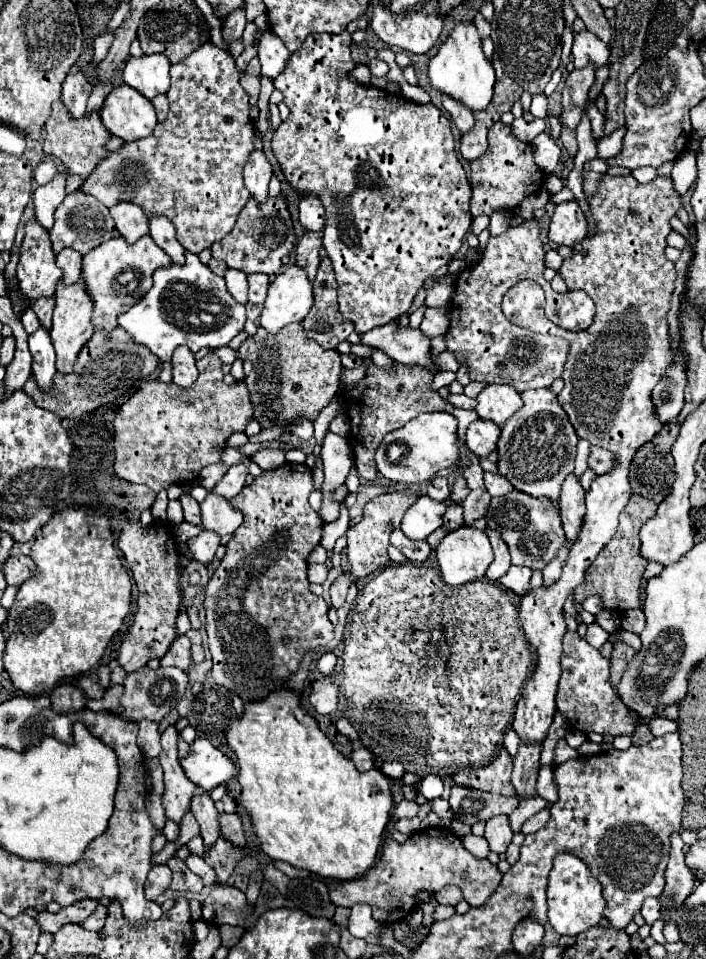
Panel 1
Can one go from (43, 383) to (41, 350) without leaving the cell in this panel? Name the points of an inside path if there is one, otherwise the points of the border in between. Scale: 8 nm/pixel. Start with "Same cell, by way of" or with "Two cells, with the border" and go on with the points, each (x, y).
Same cell, by way of (46, 366)

